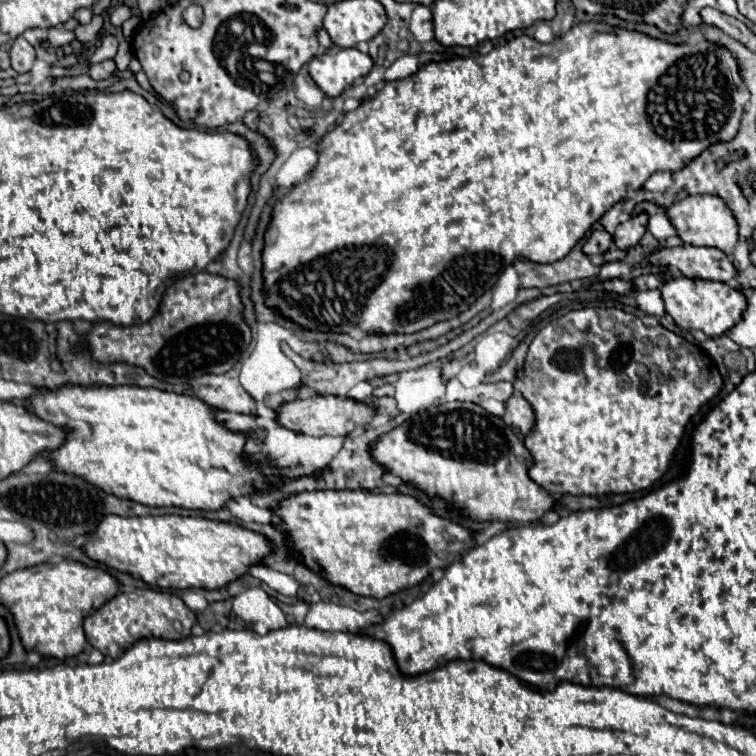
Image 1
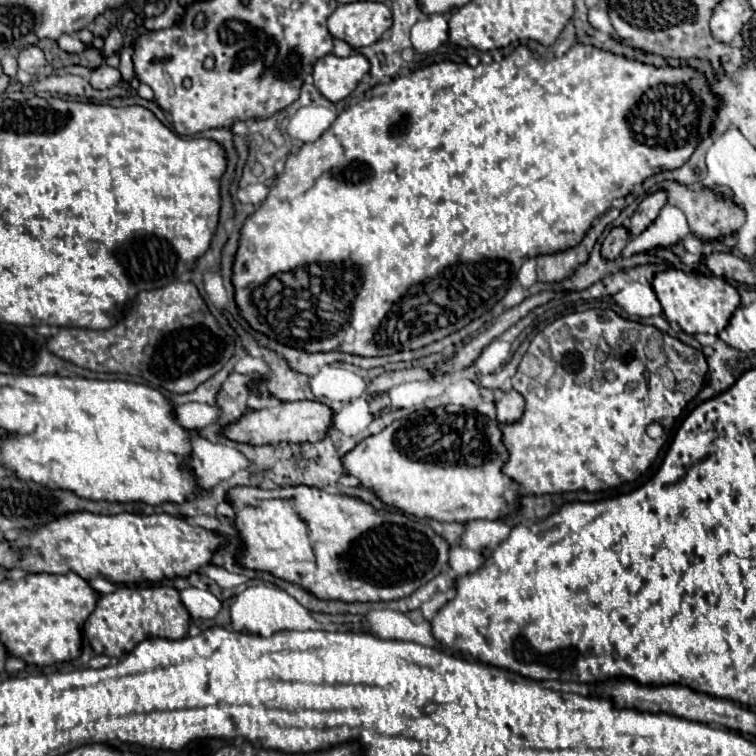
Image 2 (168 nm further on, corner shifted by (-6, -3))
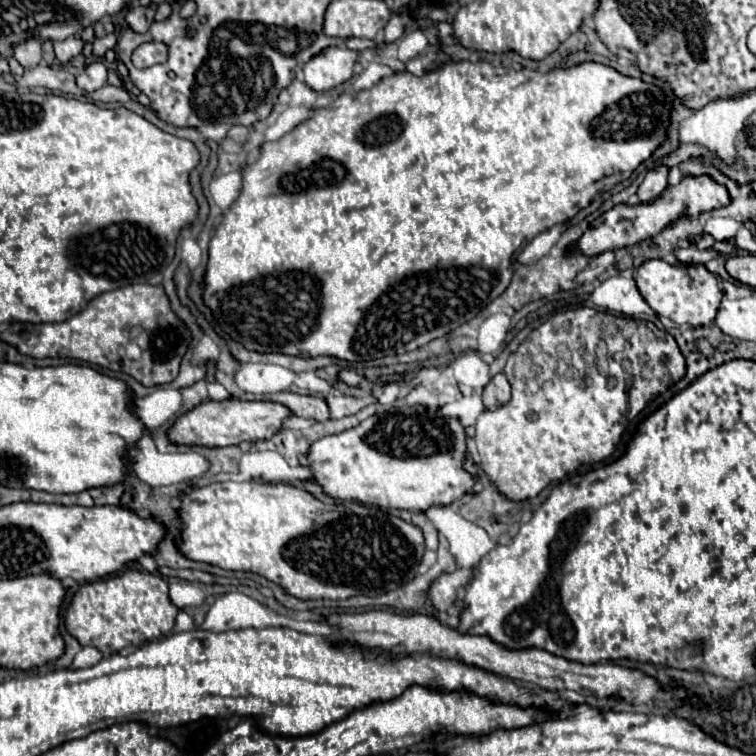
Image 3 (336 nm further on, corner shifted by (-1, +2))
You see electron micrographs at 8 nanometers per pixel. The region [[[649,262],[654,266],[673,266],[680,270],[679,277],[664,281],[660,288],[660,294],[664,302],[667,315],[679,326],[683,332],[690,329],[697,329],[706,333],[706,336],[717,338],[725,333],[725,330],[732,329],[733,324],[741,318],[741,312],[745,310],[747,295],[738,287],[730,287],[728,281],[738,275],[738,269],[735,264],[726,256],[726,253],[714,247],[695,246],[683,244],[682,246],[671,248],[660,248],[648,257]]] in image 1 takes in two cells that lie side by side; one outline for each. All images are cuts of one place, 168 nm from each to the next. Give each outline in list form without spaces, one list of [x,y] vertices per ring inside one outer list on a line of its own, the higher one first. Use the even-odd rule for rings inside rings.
[[[683,244],[671,248],[660,248],[648,257],[654,266],[673,266],[686,277],[723,281],[728,283],[738,275],[735,264],[726,253],[714,247]]]
[[[684,275],[664,281],[659,291],[666,314],[670,315],[683,332],[697,329],[711,338],[722,336],[725,330],[732,329],[733,324],[741,318],[741,312],[745,310],[747,302],[746,293],[738,287],[730,287],[723,281],[690,278]]]

